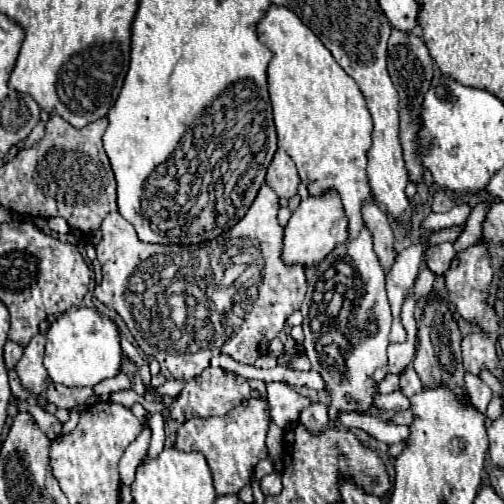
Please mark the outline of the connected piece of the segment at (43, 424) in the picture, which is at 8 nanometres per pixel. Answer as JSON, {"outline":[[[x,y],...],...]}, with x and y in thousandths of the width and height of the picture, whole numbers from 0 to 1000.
{"outline":[[[34,788],[26,790],[26,800],[36,813],[58,817],[99,873],[107,873],[121,857],[125,843],[111,831],[107,821],[95,819],[73,804],[58,802],[54,796]]]}

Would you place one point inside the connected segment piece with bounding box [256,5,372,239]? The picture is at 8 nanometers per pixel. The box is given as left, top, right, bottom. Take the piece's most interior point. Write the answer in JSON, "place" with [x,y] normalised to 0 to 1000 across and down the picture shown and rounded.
{"place":[637,234]}

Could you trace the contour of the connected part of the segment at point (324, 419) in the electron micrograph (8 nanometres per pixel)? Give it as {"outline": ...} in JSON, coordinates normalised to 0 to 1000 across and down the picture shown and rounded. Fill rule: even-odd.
{"outline":[[[619,800],[599,812],[595,839],[615,851],[615,859],[643,859],[651,851],[651,812],[643,800]]]}

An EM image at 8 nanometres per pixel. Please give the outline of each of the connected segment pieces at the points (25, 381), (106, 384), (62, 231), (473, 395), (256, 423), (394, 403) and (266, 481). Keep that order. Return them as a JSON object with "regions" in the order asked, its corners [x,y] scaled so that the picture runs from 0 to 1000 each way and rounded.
{"regions":[[[[83,661],[67,665],[63,677],[48,688],[48,704],[36,716],[36,724],[28,728],[36,748],[40,748],[40,764],[83,804],[91,808],[95,796],[87,788],[91,768],[95,768],[95,740],[83,724],[87,712],[87,681],[91,669]]],[[[234,740],[230,748],[210,752],[210,756],[202,756],[202,760],[194,760],[187,768],[187,776],[190,776],[194,788],[198,784],[218,784],[226,776],[254,776],[254,772],[262,772],[262,760],[258,760],[258,748],[250,740]]],[[[103,431],[103,435],[95,435],[95,450],[99,450],[107,462],[115,462],[115,466],[135,466],[135,462],[139,462],[139,446],[135,446],[131,435],[123,435],[123,431]]],[[[925,740],[921,756],[925,756],[925,776],[929,776],[933,796],[940,800],[940,808],[944,808],[948,815],[960,819],[960,815],[964,815],[964,804],[968,804],[972,792],[976,792],[972,768],[968,768],[964,760],[956,760],[948,744],[937,744],[937,740]]],[[[488,792],[440,827],[369,835],[353,851],[349,887],[357,895],[393,895],[409,907],[433,986],[472,982],[476,970],[496,958],[508,919],[532,907],[532,891],[524,879],[532,859],[532,835],[532,800],[524,792]]],[[[782,776],[774,784],[746,784],[742,788],[742,808],[746,812],[766,812],[766,815],[802,815],[813,808],[813,796],[794,780],[794,776]]],[[[536,938],[528,946],[516,950],[516,966],[524,982],[552,982],[560,974],[560,958],[556,958],[556,942],[552,938]]]]}

